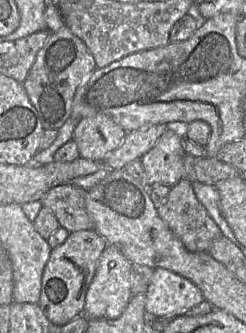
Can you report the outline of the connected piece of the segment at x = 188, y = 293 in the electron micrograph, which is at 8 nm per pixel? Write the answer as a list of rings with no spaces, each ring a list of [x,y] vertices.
[[[164,268],[154,269],[145,292],[149,317],[172,317],[203,302],[201,290],[187,278]]]

